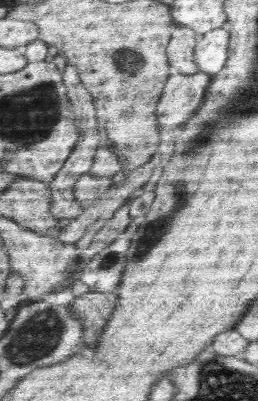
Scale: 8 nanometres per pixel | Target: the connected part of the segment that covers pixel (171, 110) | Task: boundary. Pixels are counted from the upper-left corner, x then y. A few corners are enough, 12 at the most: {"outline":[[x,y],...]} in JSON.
{"outline":[[206,73],[172,75],[158,103],[160,129],[182,125],[200,105]]}

